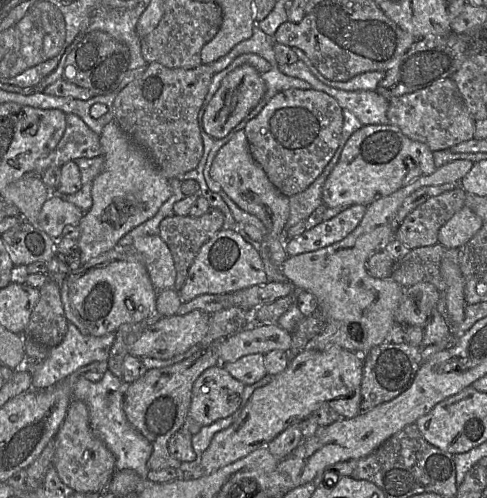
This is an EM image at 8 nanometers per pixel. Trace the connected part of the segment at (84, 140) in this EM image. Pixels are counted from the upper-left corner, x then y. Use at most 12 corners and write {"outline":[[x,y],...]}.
{"outline":[[75,114],[56,148],[35,163],[41,176],[78,158],[102,155],[101,135]]}

